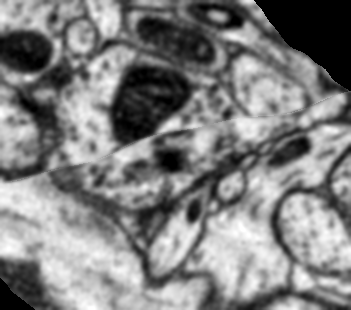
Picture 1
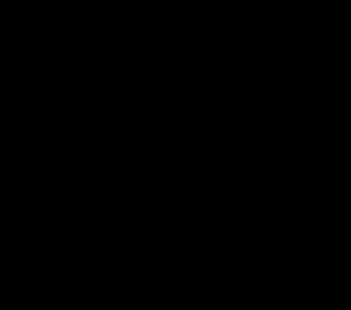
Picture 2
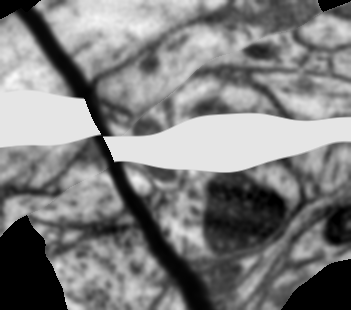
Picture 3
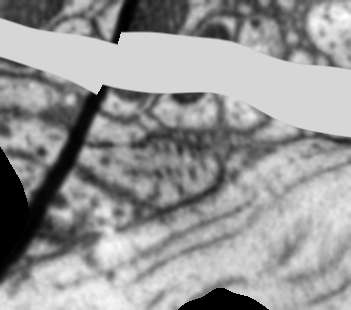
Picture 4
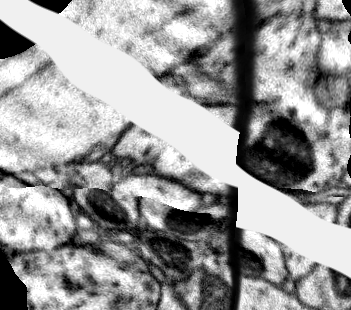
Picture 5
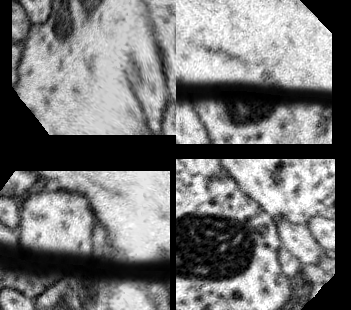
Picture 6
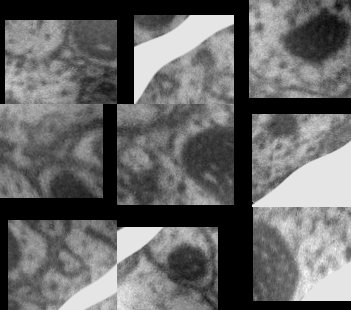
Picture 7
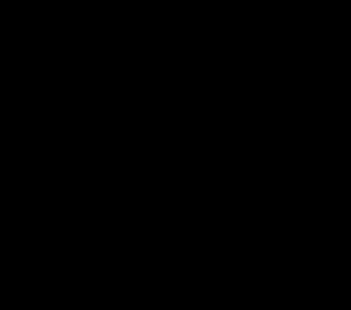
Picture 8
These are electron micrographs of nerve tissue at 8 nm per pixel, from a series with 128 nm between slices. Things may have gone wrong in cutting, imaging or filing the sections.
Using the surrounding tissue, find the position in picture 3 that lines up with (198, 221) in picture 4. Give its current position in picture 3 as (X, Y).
(127, 42)

